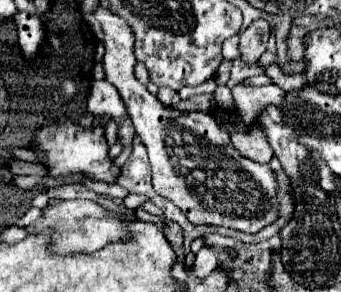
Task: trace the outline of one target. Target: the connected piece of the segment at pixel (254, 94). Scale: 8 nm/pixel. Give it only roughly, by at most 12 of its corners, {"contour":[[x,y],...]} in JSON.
{"contour":[[277,84],[231,88],[245,124],[255,122],[263,106],[279,106]]}

